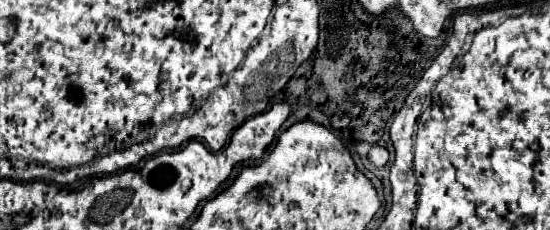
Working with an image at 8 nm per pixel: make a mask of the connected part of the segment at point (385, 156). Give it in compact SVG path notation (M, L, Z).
M373 146L371 152L367 154L367 160L375 166L375 168L383 168L389 160L389 152L383 146Z

